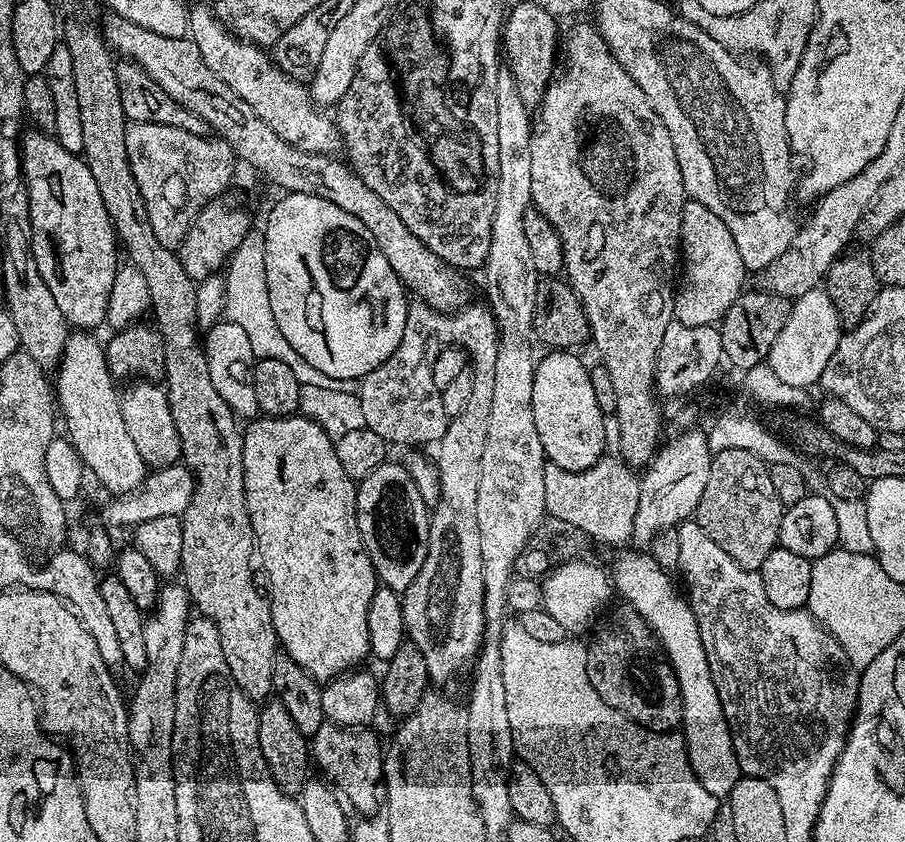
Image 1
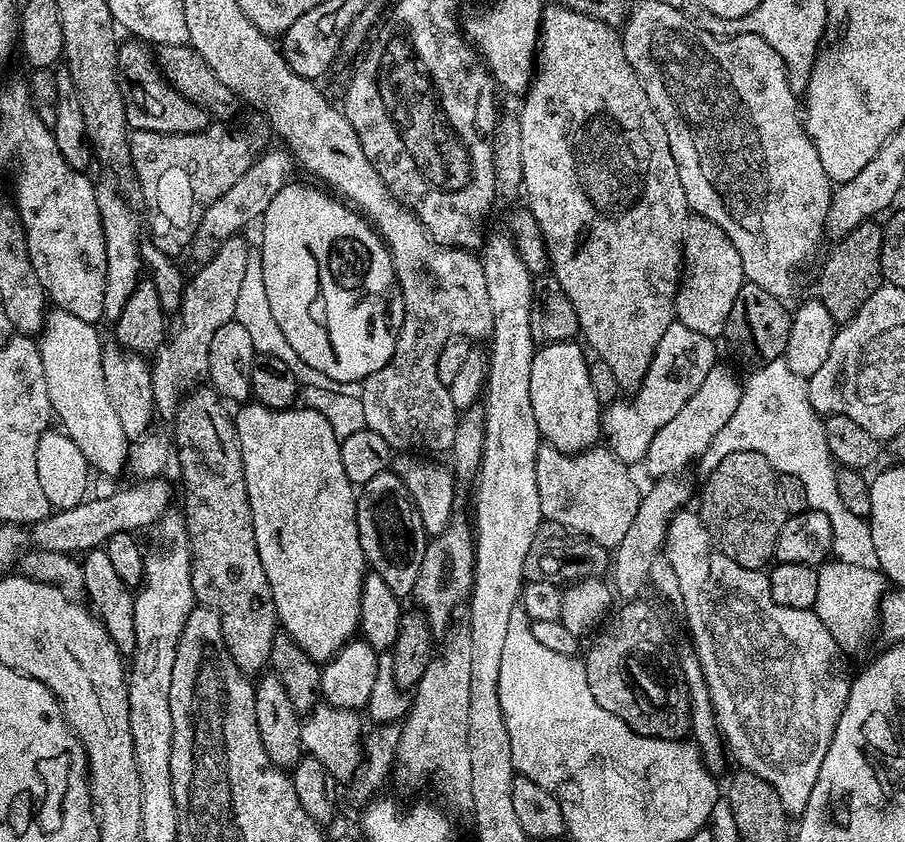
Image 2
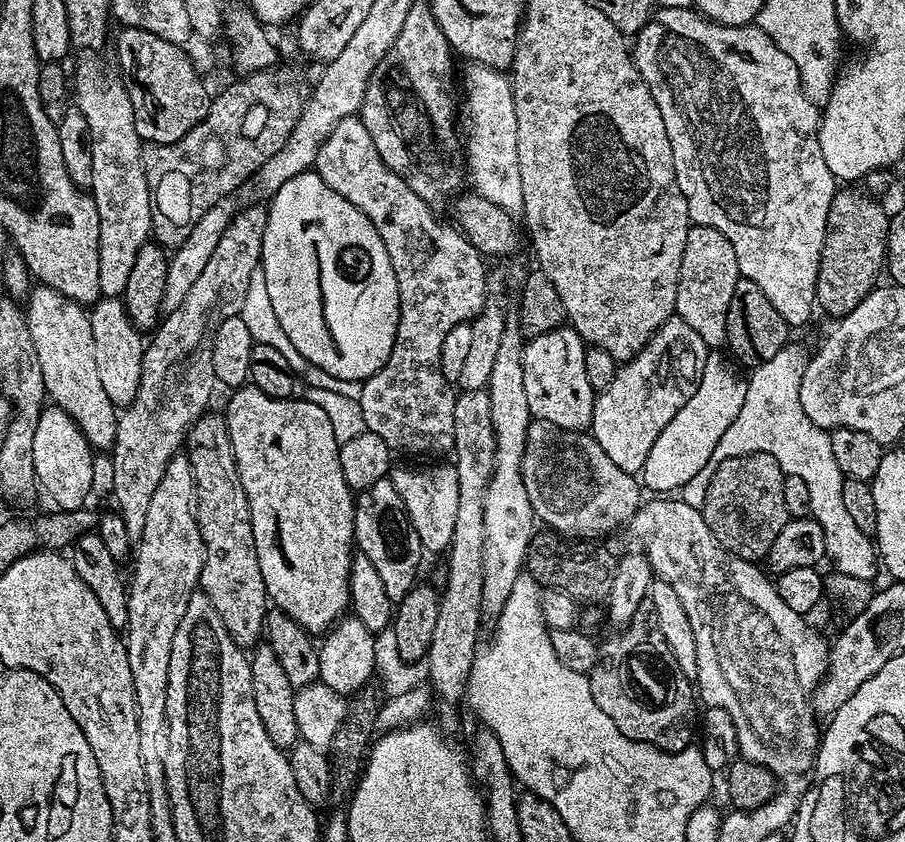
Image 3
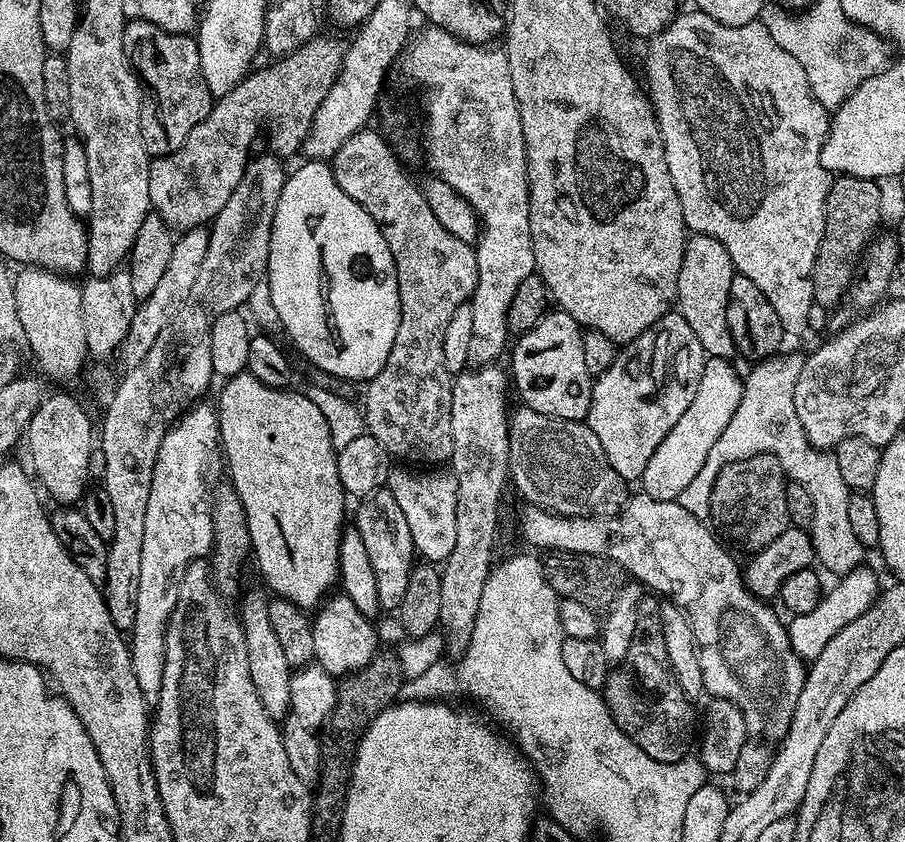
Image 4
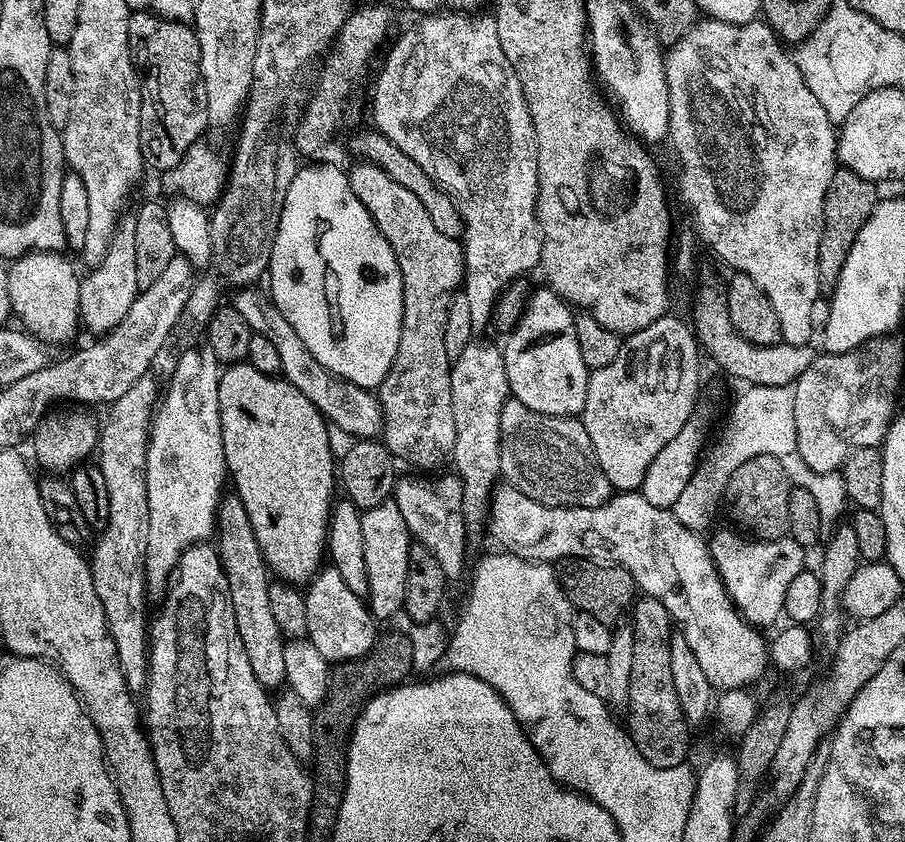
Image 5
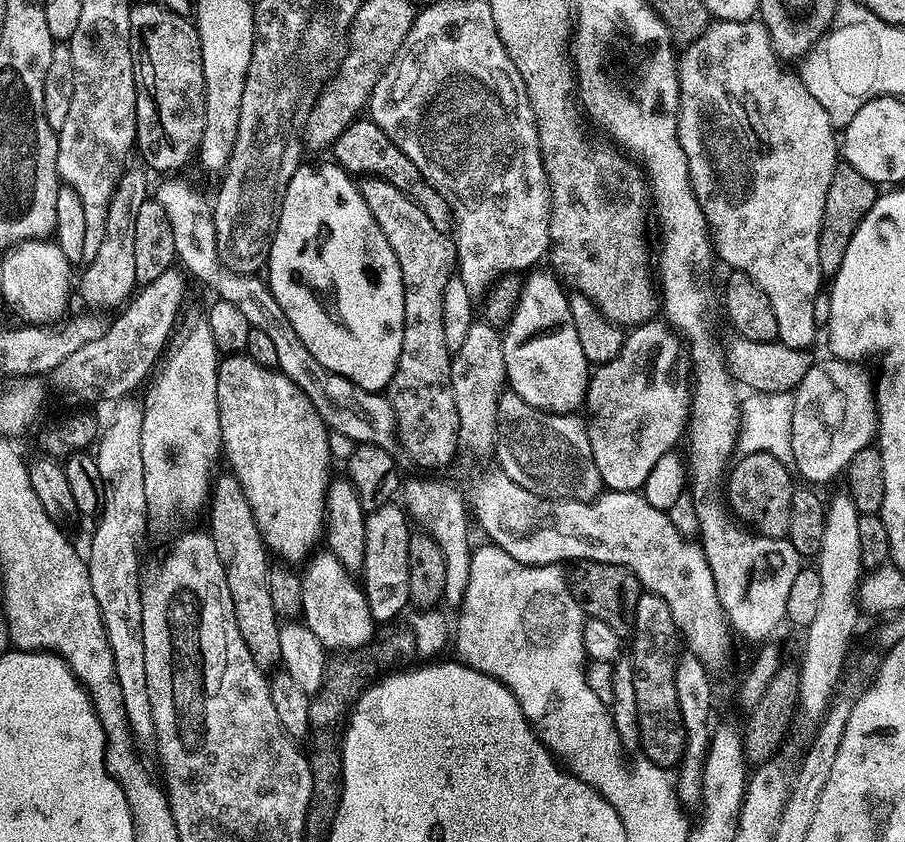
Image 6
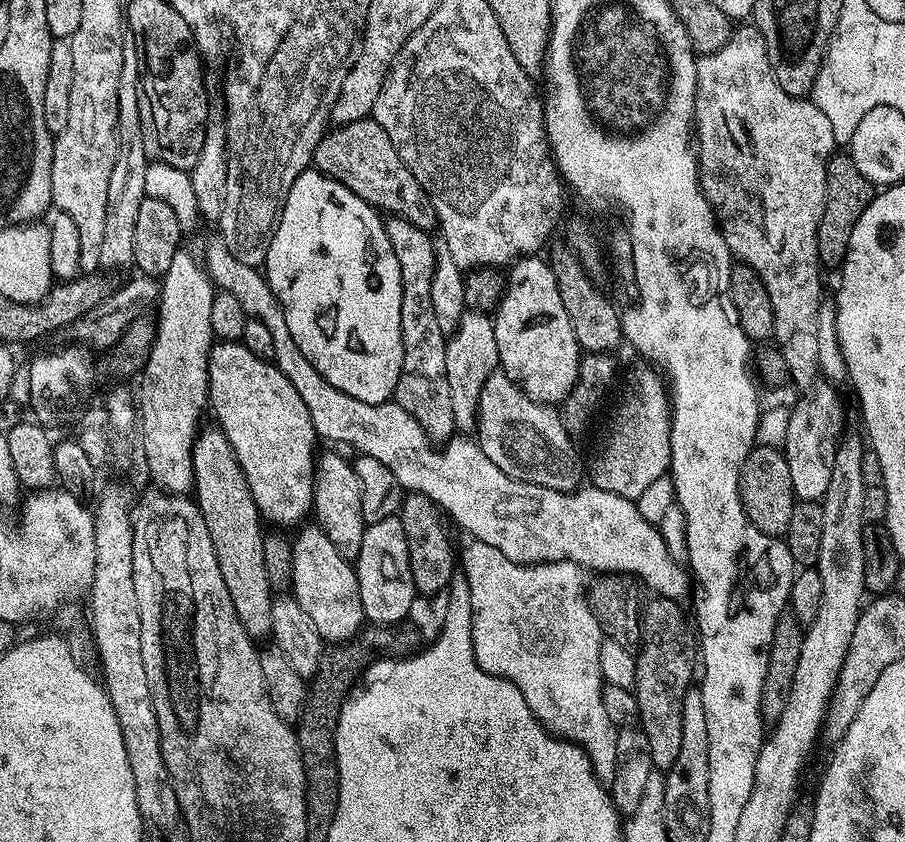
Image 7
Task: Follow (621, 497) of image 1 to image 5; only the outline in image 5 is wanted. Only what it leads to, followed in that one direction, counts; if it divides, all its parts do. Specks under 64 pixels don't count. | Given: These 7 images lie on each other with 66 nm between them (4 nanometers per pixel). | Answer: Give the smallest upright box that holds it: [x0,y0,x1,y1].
[500,398,614,508]

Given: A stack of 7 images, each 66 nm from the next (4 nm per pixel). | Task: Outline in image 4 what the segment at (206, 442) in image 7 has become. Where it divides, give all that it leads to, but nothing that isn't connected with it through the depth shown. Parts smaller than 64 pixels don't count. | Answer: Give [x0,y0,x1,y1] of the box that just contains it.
[238,587,294,722]

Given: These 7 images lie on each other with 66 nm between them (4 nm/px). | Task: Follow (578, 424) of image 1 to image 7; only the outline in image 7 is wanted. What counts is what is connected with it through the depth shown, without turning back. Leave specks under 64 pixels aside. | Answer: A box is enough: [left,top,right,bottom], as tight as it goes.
[492,254,582,406]

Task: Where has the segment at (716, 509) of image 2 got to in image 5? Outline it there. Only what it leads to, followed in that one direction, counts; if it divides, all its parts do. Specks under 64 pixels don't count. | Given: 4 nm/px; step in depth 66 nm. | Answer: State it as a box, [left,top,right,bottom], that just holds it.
[722,456,792,540]

